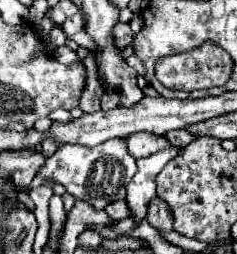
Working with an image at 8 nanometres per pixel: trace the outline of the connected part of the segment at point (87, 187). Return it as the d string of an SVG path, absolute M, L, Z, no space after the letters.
M114 138L110 142L104 142L102 146L80 146L80 144L62 144L42 168L42 174L34 178L28 187L18 187L18 192L28 193L31 189L40 187L40 180L50 178L54 182L60 182L74 198L90 202L94 208L102 210L106 204L124 200L126 198L126 182L136 174L136 160L132 154L128 154L126 140Z

